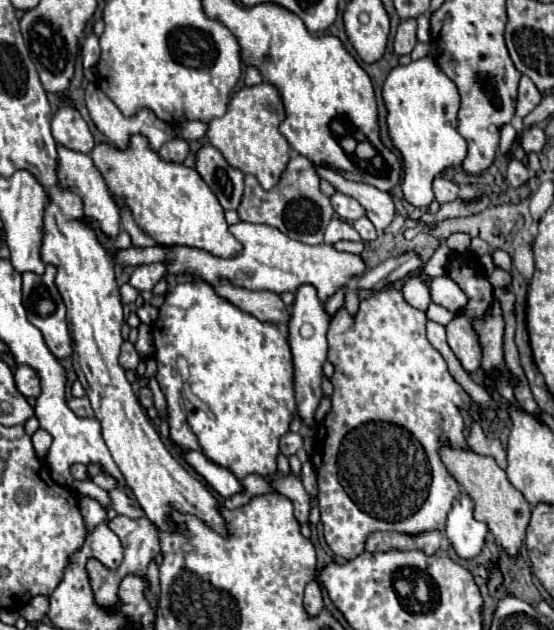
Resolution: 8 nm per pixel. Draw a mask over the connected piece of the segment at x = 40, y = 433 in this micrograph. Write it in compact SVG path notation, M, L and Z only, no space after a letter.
M38 429L30 439L32 439L32 447L34 447L36 455L40 457L41 461L45 461L45 457L48 455L48 447L52 443L52 437L48 435L48 431Z

